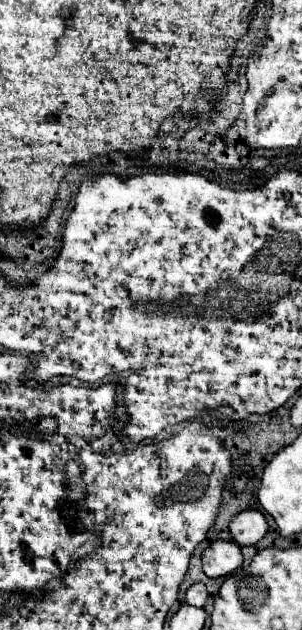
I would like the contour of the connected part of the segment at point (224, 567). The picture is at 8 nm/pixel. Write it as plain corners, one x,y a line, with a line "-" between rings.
215,540
203,550
203,572
209,578
219,578
219,576
229,576
233,574
241,564
241,548
235,542
225,542
225,540

